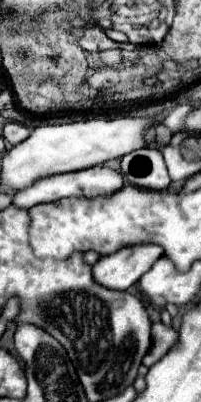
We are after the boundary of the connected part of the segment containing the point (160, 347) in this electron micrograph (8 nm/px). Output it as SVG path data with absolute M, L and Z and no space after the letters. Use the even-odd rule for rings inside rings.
M153 323L153 345L149 349L149 353L143 357L143 365L151 367L153 363L157 363L165 353L169 353L177 341L179 341L179 333L173 331L171 327L163 325L163 323Z

